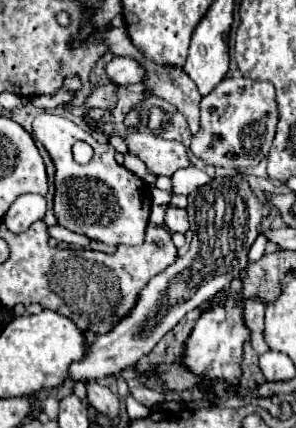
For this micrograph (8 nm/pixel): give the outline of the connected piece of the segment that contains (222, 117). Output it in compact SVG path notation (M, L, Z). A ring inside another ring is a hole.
M246 77L222 79L218 87L210 91L210 95L202 97L200 123L202 131L198 131L198 135L192 135L190 151L206 165L232 169L258 165L264 157L268 157L278 123L274 85L258 83Z

